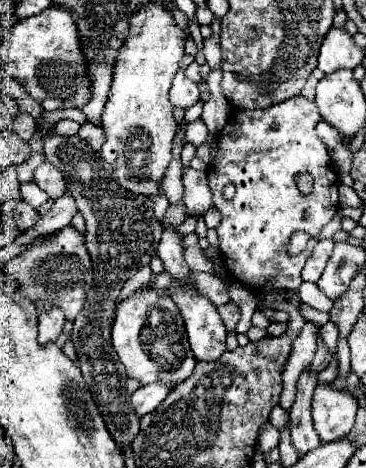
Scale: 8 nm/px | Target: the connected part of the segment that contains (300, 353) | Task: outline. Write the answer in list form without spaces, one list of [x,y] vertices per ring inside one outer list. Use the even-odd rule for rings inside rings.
[[[306,321],[306,325],[300,331],[300,335],[294,339],[290,359],[288,359],[288,363],[284,367],[284,373],[282,373],[284,391],[282,391],[282,397],[280,397],[280,405],[286,411],[290,411],[290,407],[294,405],[296,383],[298,383],[300,373],[314,359],[314,353],[316,353],[316,335],[318,335],[318,325],[312,323],[312,321]]]

